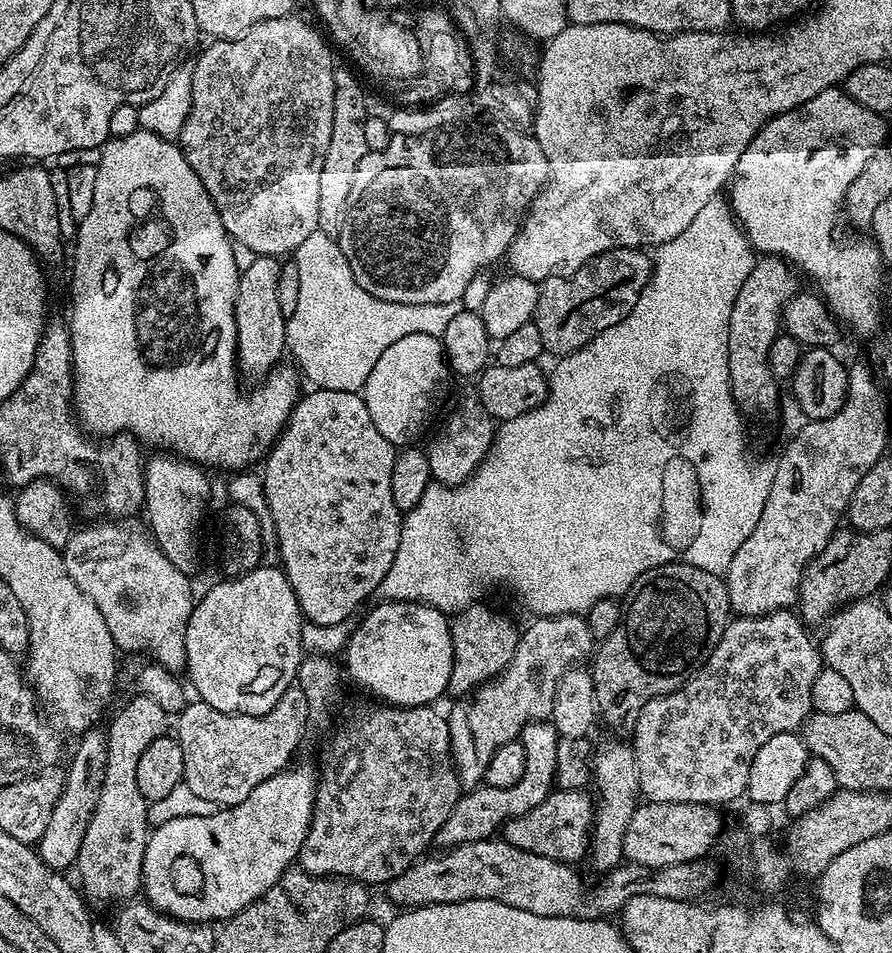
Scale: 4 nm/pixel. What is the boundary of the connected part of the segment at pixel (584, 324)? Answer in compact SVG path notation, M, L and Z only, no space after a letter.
M615 248L594 256L569 276L552 276L540 284L534 317L545 353L569 356L586 346L602 330L622 322L652 276L653 257L639 248Z

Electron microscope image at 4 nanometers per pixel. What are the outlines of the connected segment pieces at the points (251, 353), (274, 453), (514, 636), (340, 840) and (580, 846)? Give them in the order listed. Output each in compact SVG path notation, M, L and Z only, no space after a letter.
M257 256L250 266L242 269L236 295L236 363L241 377L249 376L252 382L260 382L267 377L273 368L281 363L280 355L285 355L286 341L284 339L284 325L286 317L278 306L278 274L281 261L275 256Z
M316 388L309 396L301 395L292 413L288 416L288 425L280 432L276 445L268 452L268 461L262 469L264 492L268 503L268 516L276 527L276 540L280 543L280 560L286 578L300 607L303 619L309 625L331 628L333 624L343 624L356 612L356 607L371 592L379 589L380 583L386 578L390 566L394 566L394 554L398 554L398 542L402 527L402 513L394 506L394 494L390 494L390 473L394 471L394 458L397 449L382 434L378 434L378 426L374 426L374 418L370 418L370 410L366 406L360 392L343 392L342 390L326 390Z
M484 602L474 603L466 610L455 613L450 623L454 662L450 670L448 692L454 694L453 697L464 698L475 692L480 685L495 680L501 672L508 669L508 664L514 658L514 650L520 641L520 632L512 625L510 617L487 608Z
M383 702L373 703L373 708L364 708L356 712L336 733L324 752L324 761L318 764L318 779L316 781L316 797L312 807L312 821L308 827L306 838L300 847L298 864L303 871L311 876L342 876L345 880L359 880L361 884L369 886L387 885L389 880L398 878L411 864L416 863L433 847L436 835L440 833L442 822L450 818L450 810L460 801L462 789L460 779L456 773L456 765L452 763L452 743L450 742L450 730L443 711L435 712L435 707L423 708L397 708Z
M554 790L534 810L526 810L518 818L508 820L502 829L502 839L518 850L530 850L530 854L542 854L542 858L554 858L564 864L575 865L585 859L592 835L594 800L587 791Z

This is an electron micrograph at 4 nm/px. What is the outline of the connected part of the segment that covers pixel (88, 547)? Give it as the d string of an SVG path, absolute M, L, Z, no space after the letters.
M92 524L89 528L77 527L62 550L64 565L74 578L74 586L98 606L106 630L114 638L117 649L124 652L149 652L157 665L179 673L186 662L186 626L192 613L194 595L187 575L171 564L156 541L143 528L131 528L128 524Z

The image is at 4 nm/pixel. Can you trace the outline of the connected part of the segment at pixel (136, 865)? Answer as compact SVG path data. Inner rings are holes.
M141 694L134 696L106 728L106 764L100 793L74 865L75 871L80 871L78 884L81 893L94 906L104 906L116 899L133 899L142 888L142 865L150 825L149 801L138 787L138 759L142 758L142 750L146 750L154 738L165 735L168 716L154 699Z

